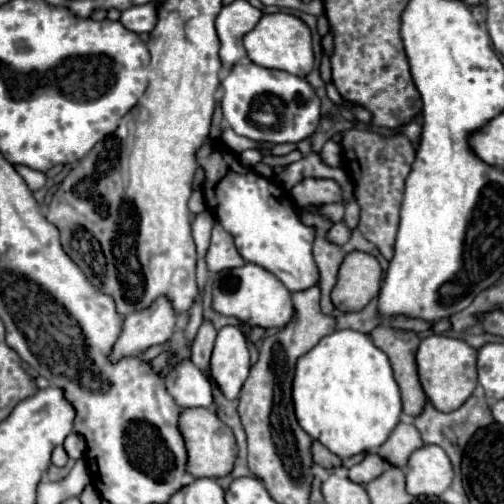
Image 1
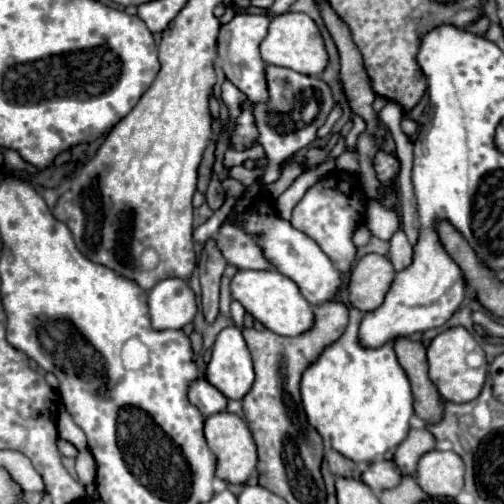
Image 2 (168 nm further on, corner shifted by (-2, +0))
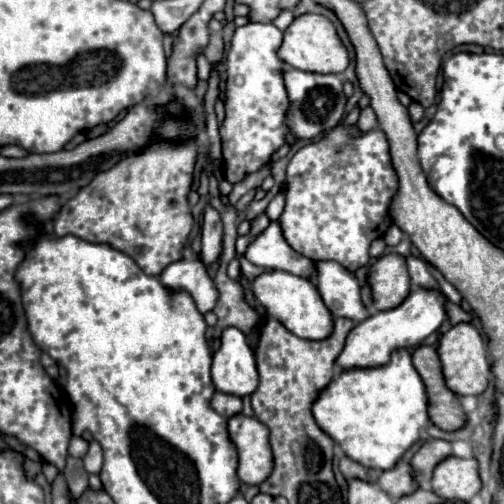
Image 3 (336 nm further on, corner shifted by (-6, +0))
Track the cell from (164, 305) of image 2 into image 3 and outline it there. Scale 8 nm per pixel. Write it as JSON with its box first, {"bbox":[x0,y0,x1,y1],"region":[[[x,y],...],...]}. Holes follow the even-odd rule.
{"bbox":[160,260,216,314],"region":[[[202,260],[172,262],[162,274],[160,282],[168,292],[188,292],[200,314],[206,314],[216,304],[216,288],[206,272]]]}

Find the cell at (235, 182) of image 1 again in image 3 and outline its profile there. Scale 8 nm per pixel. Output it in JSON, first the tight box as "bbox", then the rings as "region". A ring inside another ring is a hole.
{"bbox":[314,260,368,322],"region":[[[334,260],[314,262],[314,272],[316,288],[332,316],[352,318],[356,322],[368,316],[360,300],[360,284],[354,272],[346,270],[342,264]]]}

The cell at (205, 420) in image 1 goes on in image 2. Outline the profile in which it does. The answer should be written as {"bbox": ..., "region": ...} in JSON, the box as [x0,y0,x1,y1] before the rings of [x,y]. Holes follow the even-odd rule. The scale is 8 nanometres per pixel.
{"bbox":[204,412,258,484],"region":[[[218,412],[218,414],[206,418],[204,434],[206,434],[208,446],[216,454],[216,462],[218,462],[216,476],[226,480],[228,484],[246,484],[248,478],[252,476],[252,472],[256,470],[256,462],[258,462],[256,442],[254,442],[254,436],[252,436],[248,424],[236,414]]]}

